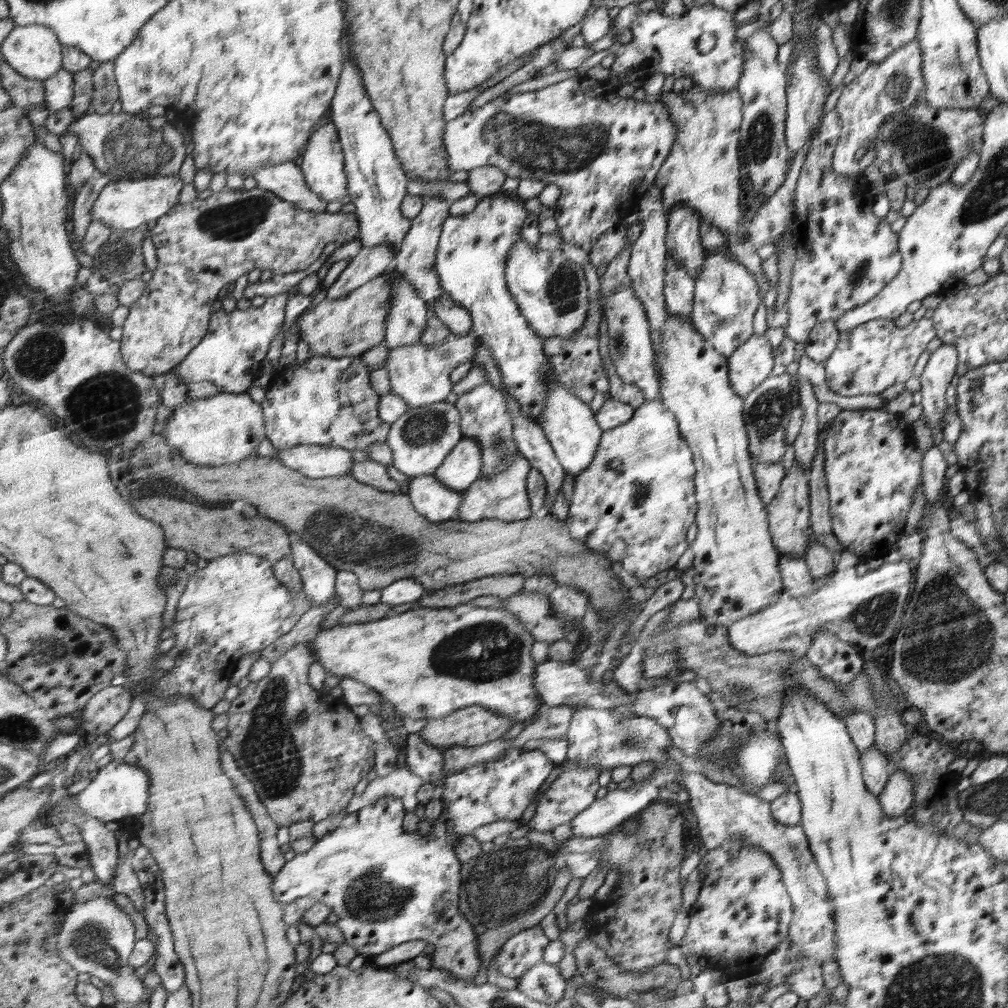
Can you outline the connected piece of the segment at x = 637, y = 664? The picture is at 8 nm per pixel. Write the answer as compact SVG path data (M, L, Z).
M666 607L664 610L653 614L645 622L628 656L625 656L624 662L621 662L620 666L613 670L613 680L626 692L635 693L655 687L654 680L642 678L642 654L645 653L644 648L650 646L653 638L652 633L655 631L655 628L667 619L669 613L670 607Z

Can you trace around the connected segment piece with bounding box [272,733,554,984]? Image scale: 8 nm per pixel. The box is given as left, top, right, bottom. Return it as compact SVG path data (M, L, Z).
M418 733L407 736L407 746L403 760L410 772L422 777L426 782L440 786L437 797L443 802L444 811L439 818L431 819L434 837L426 839L417 831L408 833L402 829L406 812L400 798L387 796L379 798L374 804L368 804L356 813L346 815L342 822L332 831L318 839L306 852L296 853L294 858L275 874L272 886L273 895L282 904L290 904L304 896L313 896L317 901L333 908L338 915L336 925L344 934L358 954L372 960L394 946L409 940L422 939L434 946L432 967L445 970L453 977L470 981L472 984L478 972L481 958L477 956L478 940L474 928L464 914L458 912L460 884L460 867L462 862L456 853L457 840L472 835L474 830L484 827L495 820L518 820L532 798L538 794L538 788L544 784L548 774L554 770L554 762L541 750L523 751L510 748L500 757L478 763L460 772L444 771L444 750L432 744L426 744L424 737Z

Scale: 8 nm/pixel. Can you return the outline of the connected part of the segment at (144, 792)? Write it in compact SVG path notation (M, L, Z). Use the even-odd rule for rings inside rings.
M113 760L99 770L98 776L79 793L78 803L72 810L102 819L104 822L117 821L119 824L126 818L136 818L139 826L141 818L149 811L152 786L153 777L150 776L148 768L125 761L117 763Z

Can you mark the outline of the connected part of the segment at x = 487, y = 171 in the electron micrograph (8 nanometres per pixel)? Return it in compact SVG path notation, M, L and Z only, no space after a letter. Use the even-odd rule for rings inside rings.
M478 167L469 171L468 183L469 192L478 199L498 194L504 189L505 179L508 174L498 167Z

